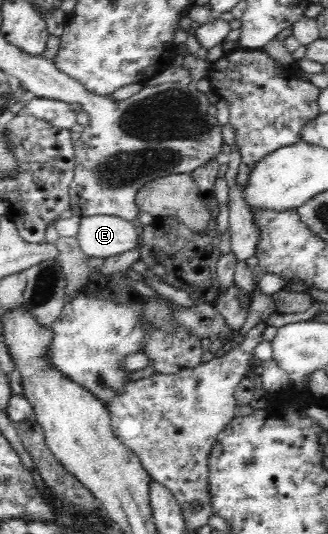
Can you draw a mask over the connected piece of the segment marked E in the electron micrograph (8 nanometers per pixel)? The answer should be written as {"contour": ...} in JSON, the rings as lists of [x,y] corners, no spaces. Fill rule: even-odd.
{"contour":[[[93,215],[81,218],[77,238],[86,256],[107,259],[138,247],[140,229],[115,215]]]}

